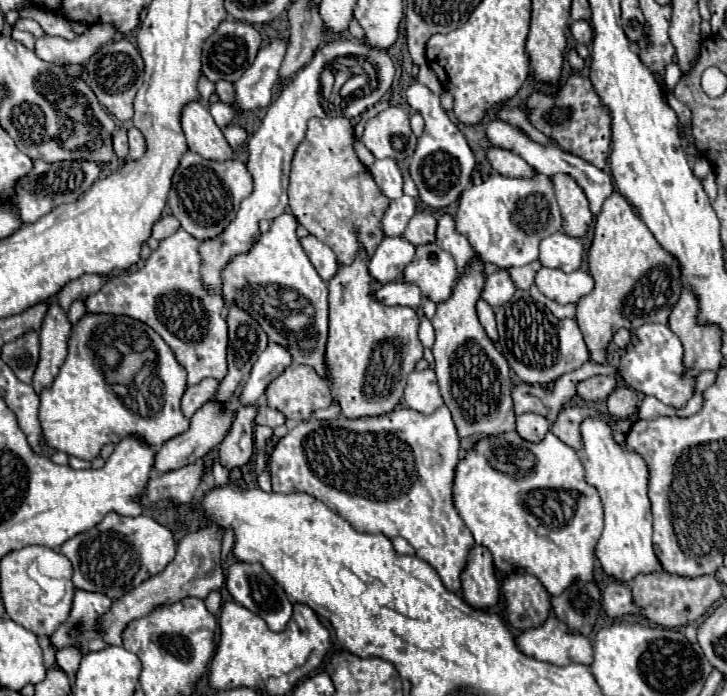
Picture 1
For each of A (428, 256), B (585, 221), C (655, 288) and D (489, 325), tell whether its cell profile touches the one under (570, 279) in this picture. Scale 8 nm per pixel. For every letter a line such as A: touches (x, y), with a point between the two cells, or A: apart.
A: apart
B: apart
C: touches (593, 285)
D: apart

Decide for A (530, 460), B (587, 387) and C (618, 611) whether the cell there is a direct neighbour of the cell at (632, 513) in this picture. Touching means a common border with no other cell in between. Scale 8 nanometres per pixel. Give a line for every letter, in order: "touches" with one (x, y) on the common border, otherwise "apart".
A: touches (600, 502)
B: apart
C: touches (619, 581)

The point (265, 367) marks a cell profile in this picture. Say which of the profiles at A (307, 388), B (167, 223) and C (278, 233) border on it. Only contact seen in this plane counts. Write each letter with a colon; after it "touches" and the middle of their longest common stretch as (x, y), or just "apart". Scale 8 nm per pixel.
A: touches (276, 377)
B: apart
C: touches (285, 347)

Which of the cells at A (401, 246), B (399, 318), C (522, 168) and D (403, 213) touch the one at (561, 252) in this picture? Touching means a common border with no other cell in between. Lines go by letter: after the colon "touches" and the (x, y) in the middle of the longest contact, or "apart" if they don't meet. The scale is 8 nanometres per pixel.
A: apart
B: apart
C: apart
D: apart

